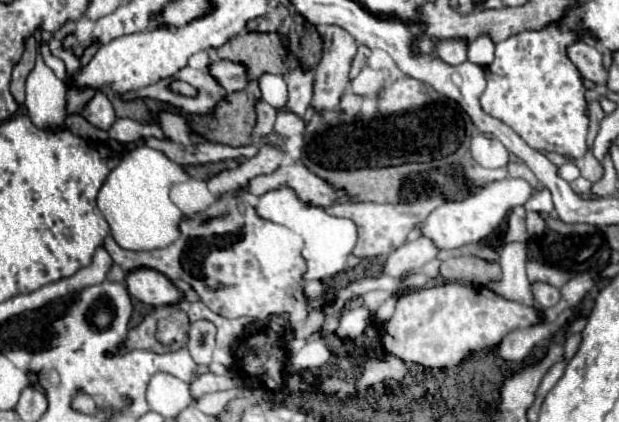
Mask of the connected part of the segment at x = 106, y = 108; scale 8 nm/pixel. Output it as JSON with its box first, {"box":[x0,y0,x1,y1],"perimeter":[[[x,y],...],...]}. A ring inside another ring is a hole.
{"box":[81,92,117,130],"perimeter":[[[97,92],[93,96],[93,100],[85,106],[81,116],[99,130],[109,130],[111,124],[115,122],[115,118],[117,118],[115,110],[113,110],[113,104],[109,102],[109,98],[103,92]]]}

